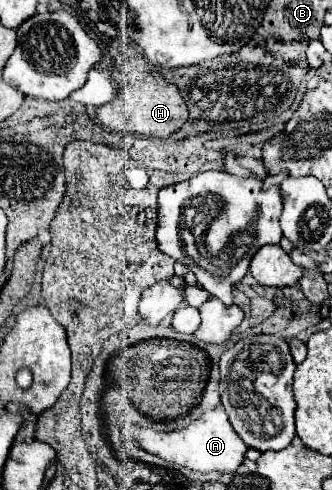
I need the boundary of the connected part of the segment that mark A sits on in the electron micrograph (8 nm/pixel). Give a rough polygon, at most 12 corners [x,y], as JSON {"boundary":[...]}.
{"boundary":[[224,410],[158,432],[126,422],[138,446],[192,472],[236,472],[246,444]]}

